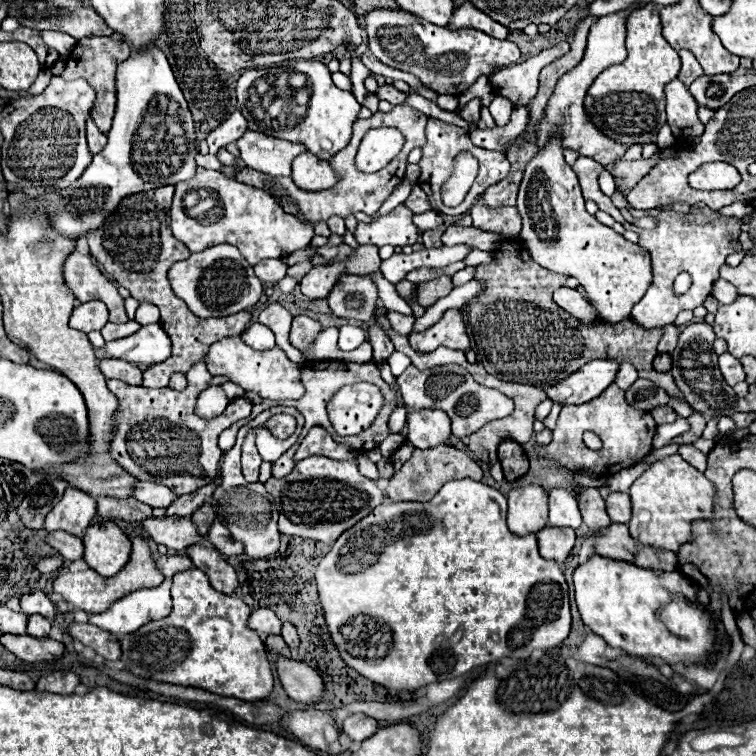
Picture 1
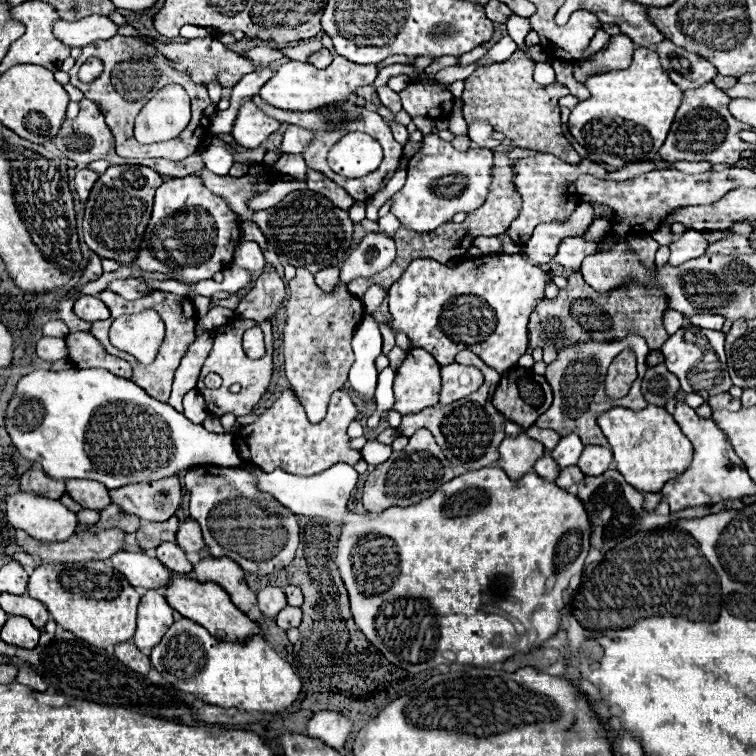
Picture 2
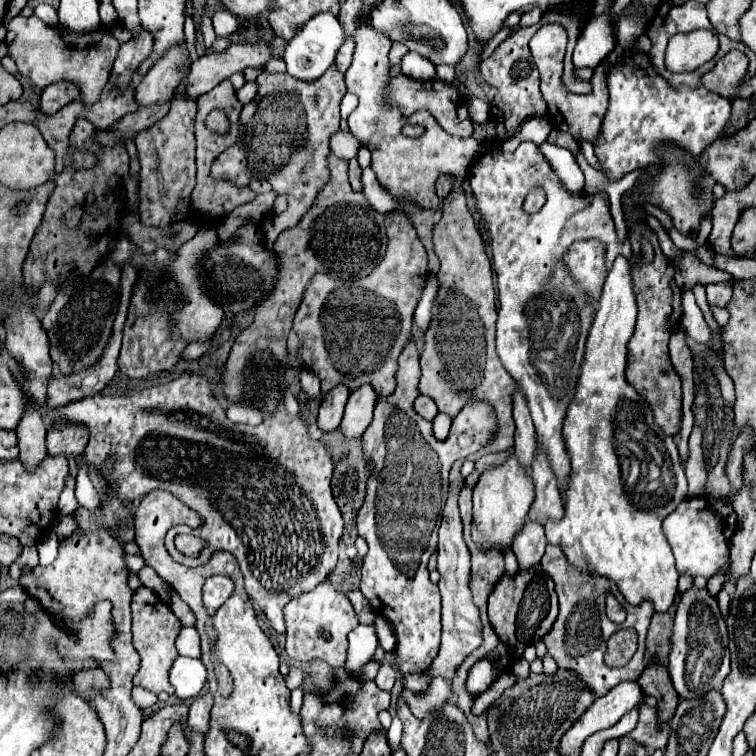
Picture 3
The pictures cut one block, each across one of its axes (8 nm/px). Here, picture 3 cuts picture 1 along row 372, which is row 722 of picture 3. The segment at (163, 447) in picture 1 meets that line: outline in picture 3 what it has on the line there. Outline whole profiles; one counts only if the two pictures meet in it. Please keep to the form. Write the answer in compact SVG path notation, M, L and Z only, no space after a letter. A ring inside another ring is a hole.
M206 692L198 700L190 704L188 712L188 728L198 734L206 734L210 728L210 708L212 708L212 694Z

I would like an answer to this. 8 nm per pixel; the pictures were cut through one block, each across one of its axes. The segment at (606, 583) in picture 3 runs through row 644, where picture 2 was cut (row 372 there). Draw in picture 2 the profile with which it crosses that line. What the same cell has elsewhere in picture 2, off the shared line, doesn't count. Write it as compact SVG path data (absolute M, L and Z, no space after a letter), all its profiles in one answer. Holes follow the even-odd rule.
M626 336L624 340L612 340L612 342L584 342L584 344L576 344L572 348L564 348L558 352L556 362L546 366L546 380L552 386L552 394L554 394L554 402L548 408L548 412L544 412L534 424L538 428L548 428L558 432L560 436L568 436L568 434L578 434L580 440L584 444L598 444L598 446L608 446L608 440L604 438L600 426L596 424L598 416L602 416L608 408L616 408L616 400L606 398L604 394L604 378L606 378L606 370L612 364L612 360L622 352L622 350L634 350L636 354L636 362L638 362L638 378L632 384L630 392L620 398L620 406L622 408L630 408L630 410L642 410L646 408L646 400L640 394L640 380L644 376L644 372L648 370L646 366L646 356L650 352L650 348L646 346L646 342L642 342L642 338L638 336Z

